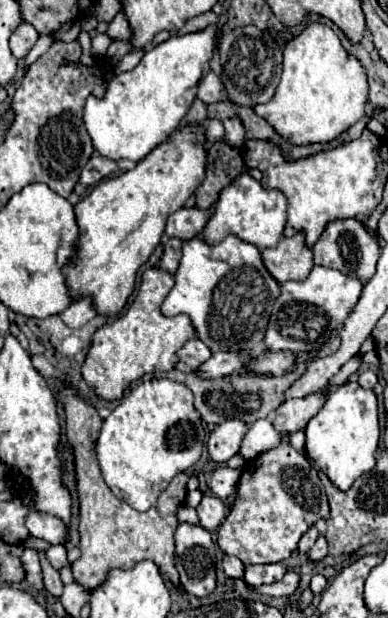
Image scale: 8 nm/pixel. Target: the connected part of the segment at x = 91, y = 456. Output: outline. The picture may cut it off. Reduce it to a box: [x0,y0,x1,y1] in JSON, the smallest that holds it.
[58,386,188,590]

